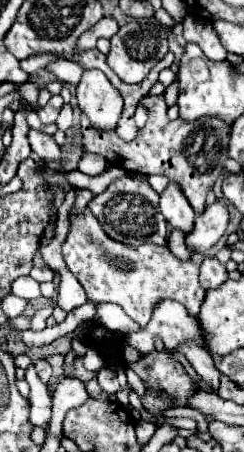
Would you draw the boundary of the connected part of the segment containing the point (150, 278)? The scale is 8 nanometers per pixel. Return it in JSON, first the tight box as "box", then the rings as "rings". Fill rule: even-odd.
{"box":[62,209,206,327],"rings":[[[86,209],[80,217],[74,217],[70,223],[68,239],[62,247],[64,261],[74,277],[82,283],[88,299],[96,303],[116,303],[126,315],[144,327],[150,321],[150,309],[162,299],[180,301],[192,315],[198,315],[206,291],[200,287],[198,271],[200,267],[192,261],[180,261],[174,257],[168,247],[158,247],[152,243],[132,249],[124,243],[110,239],[96,217]]]}

